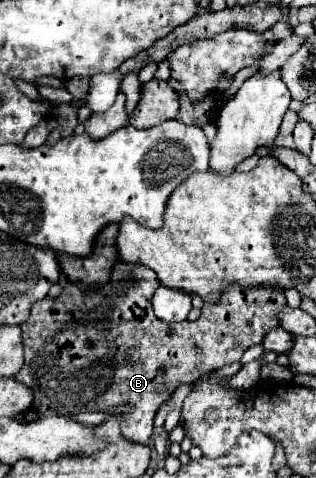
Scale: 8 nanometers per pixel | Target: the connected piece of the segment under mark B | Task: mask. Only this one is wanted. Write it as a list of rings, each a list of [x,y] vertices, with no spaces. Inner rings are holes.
[[[120,260],[112,270],[112,280],[104,288],[80,290],[76,284],[66,284],[58,298],[44,298],[32,306],[28,322],[22,324],[26,362],[16,380],[34,392],[34,408],[40,416],[72,416],[80,412],[120,414],[122,434],[132,442],[148,444],[154,430],[154,416],[170,400],[174,390],[210,370],[240,360],[244,350],[262,344],[268,330],[280,326],[278,312],[286,306],[280,288],[230,286],[218,304],[206,302],[202,306],[196,322],[184,320],[166,326],[152,310],[152,296],[158,286],[160,282],[152,270]],[[120,406],[128,406],[130,410],[120,412]]]

